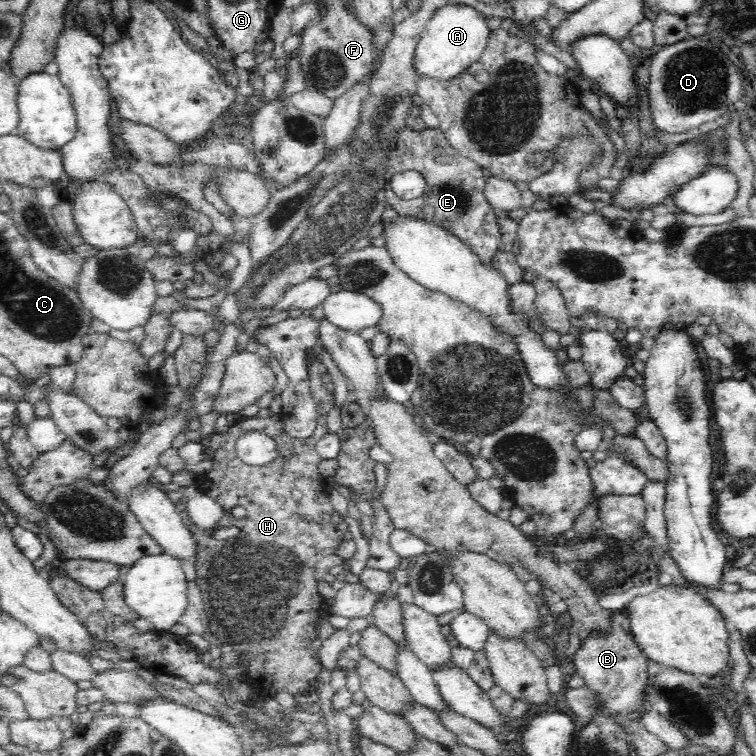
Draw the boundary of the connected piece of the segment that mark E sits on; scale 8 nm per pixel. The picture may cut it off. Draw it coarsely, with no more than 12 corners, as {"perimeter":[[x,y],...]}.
{"perimeter":[[439,129],[396,136],[386,180],[414,170],[426,192],[385,195],[400,217],[447,230],[482,265],[502,230],[485,169]]}

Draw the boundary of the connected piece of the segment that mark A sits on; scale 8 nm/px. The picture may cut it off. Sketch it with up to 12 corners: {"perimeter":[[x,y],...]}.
{"perimeter":[[452,4],[422,33],[415,76],[450,82],[485,54],[484,14]]}

